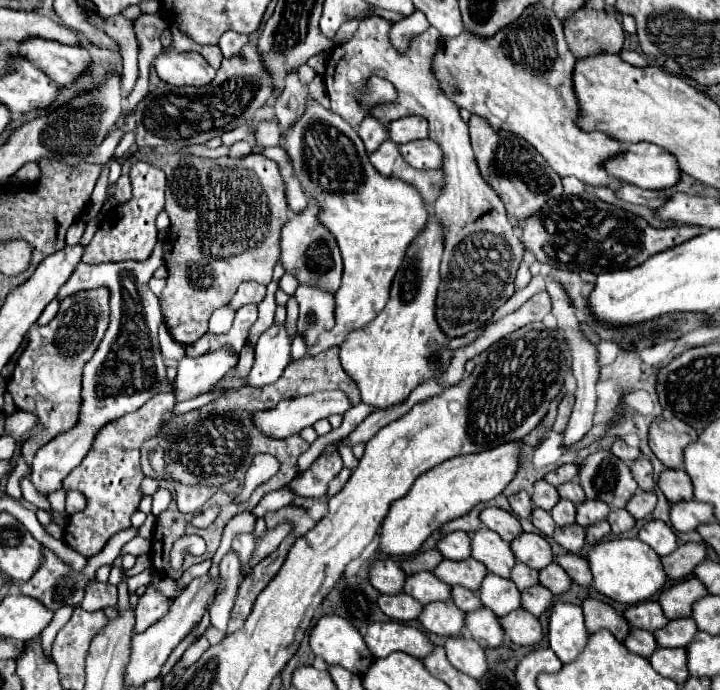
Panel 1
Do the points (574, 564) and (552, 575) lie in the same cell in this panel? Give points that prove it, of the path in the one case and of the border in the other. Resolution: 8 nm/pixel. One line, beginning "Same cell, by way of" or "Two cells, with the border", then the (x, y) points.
Two cells, with the border (556, 561), (558, 562), (558, 565), (560, 565), (560, 567), (564, 569), (564, 571), (568, 572), (569, 578), (572, 578), (573, 583)

